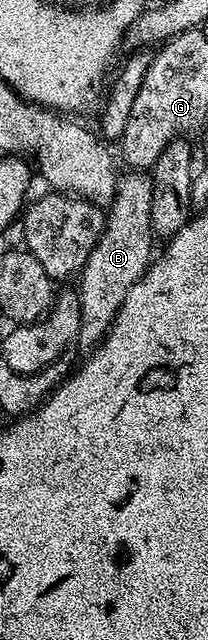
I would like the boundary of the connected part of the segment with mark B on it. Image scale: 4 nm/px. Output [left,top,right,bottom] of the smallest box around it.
[76,172,156,351]

